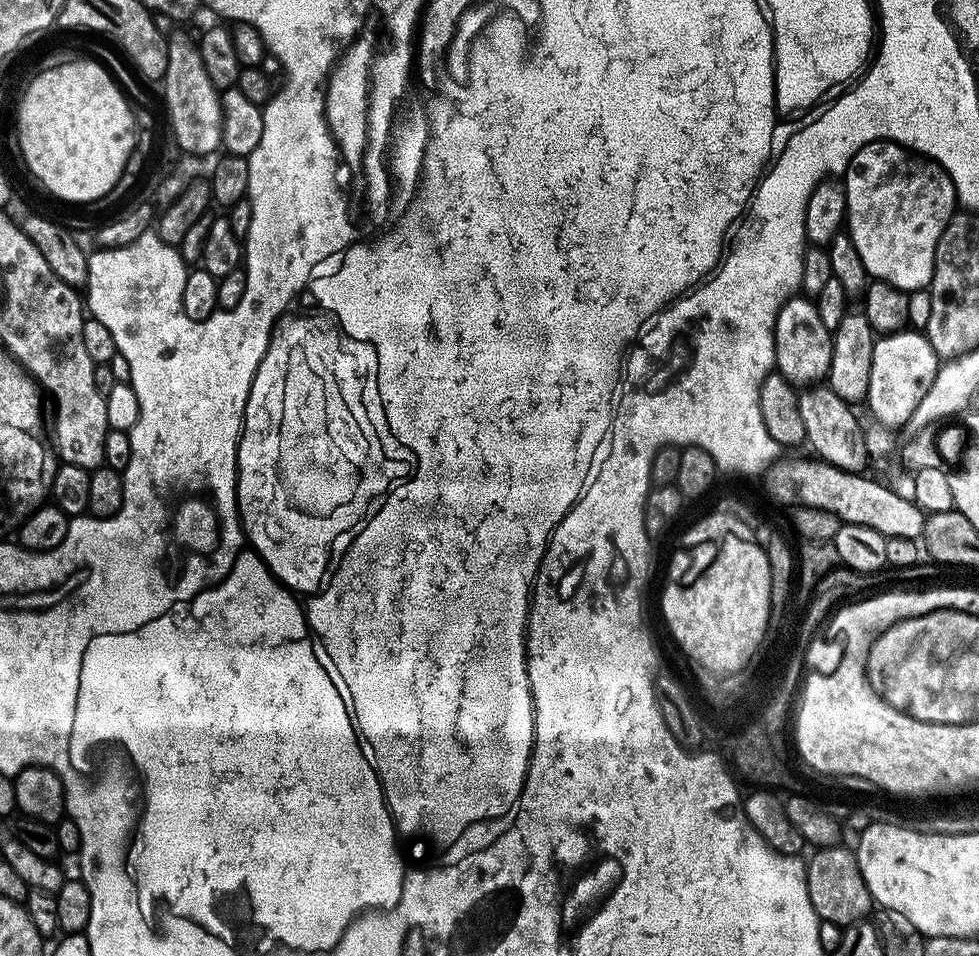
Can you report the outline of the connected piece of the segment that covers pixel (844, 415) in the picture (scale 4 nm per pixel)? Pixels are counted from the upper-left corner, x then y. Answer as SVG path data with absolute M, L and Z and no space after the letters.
M812 386L800 396L802 422L806 422L807 447L812 447L819 459L841 468L844 472L863 473L870 463L868 448L864 445L864 432L852 413L853 405L838 398L827 386Z

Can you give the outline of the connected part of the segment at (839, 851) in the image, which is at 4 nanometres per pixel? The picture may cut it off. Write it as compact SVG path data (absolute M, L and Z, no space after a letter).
M833 846L830 848L816 848L812 857L807 857L808 877L806 886L810 890L810 902L821 920L834 922L841 926L859 924L869 919L874 908L874 901L870 890L866 886L866 878L862 878L862 870L856 861L855 851L851 847Z

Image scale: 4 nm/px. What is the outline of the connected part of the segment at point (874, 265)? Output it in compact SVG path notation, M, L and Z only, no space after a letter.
M877 138L854 154L850 166L844 171L842 183L848 203L846 234L857 247L869 277L892 284L906 293L927 289L932 283L938 240L958 212L954 182L946 170L933 160L909 155L901 144Z

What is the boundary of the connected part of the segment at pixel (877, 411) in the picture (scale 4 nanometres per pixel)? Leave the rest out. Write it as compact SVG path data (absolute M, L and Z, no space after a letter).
M901 330L881 335L876 340L870 362L870 386L866 397L866 405L876 419L873 421L889 430L897 430L903 424L911 425L914 410L918 410L918 402L922 402L926 390L930 390L941 363L923 331Z

